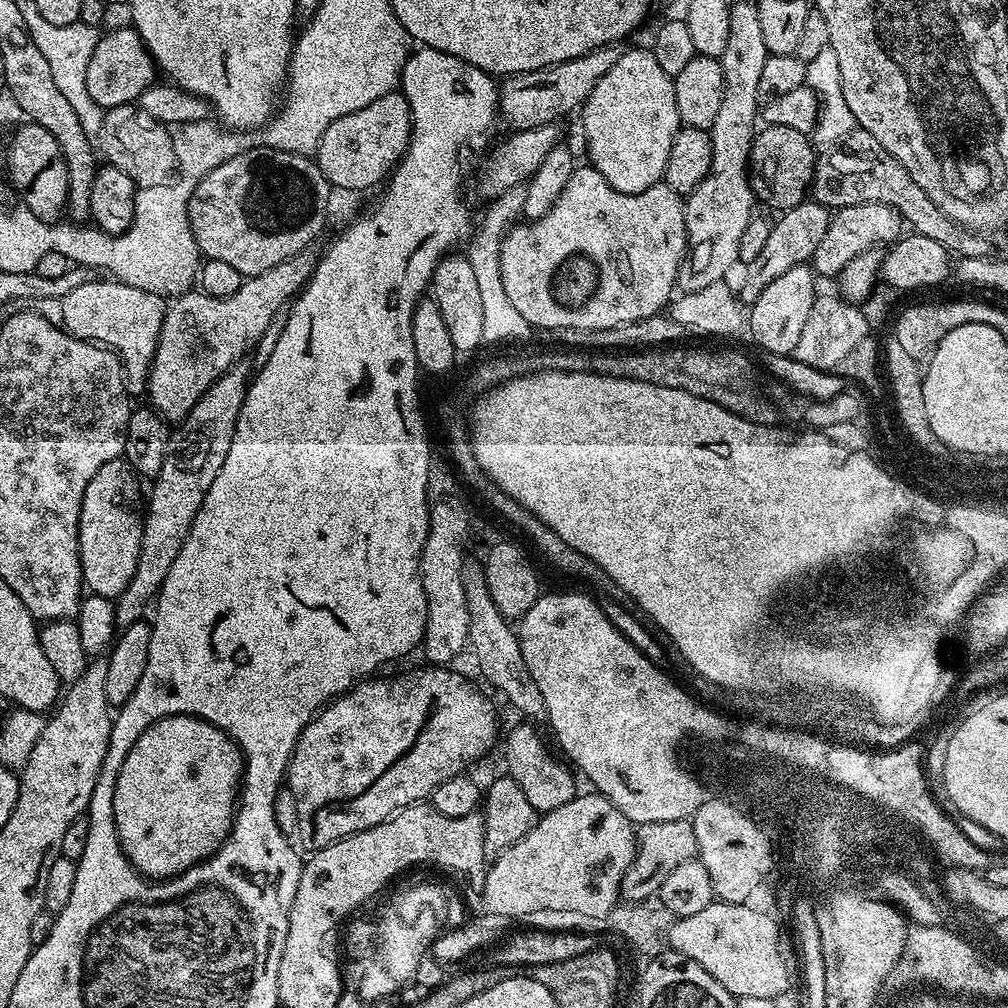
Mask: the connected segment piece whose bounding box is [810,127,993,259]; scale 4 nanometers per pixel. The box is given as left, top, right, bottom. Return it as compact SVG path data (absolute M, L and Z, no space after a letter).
M857 127L846 139L823 149L816 160L812 176L811 197L829 210L864 204L886 204L895 209L901 219L912 226L915 235L932 238L951 255L966 257L991 257L992 242L976 232L946 218L930 201L926 192L907 173L906 168L880 142L878 138Z

